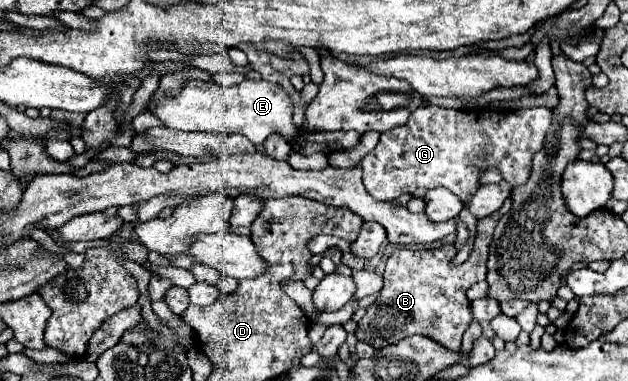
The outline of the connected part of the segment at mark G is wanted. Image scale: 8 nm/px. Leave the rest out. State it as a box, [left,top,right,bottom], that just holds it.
[362,105,550,201]

